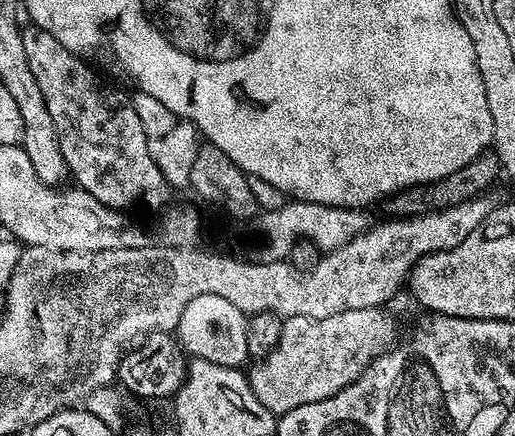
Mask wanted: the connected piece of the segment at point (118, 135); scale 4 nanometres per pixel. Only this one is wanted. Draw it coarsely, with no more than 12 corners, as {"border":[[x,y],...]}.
{"border":[[46,29],[23,33],[69,176],[159,212],[170,188],[129,96]]}

